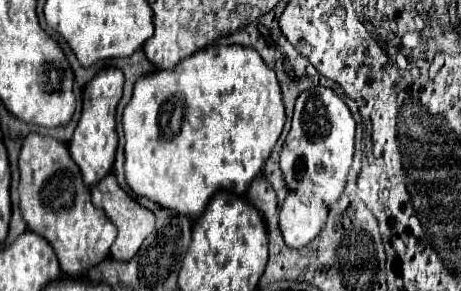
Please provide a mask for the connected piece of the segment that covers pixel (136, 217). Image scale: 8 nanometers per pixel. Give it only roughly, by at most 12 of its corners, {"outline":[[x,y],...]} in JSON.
{"outline":[[110,172],[90,188],[94,206],[116,224],[110,248],[122,262],[154,230],[154,214]]}

